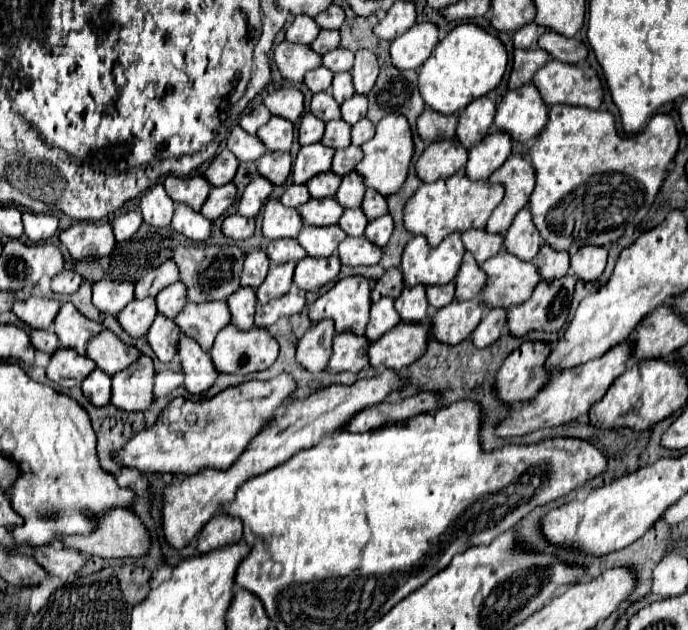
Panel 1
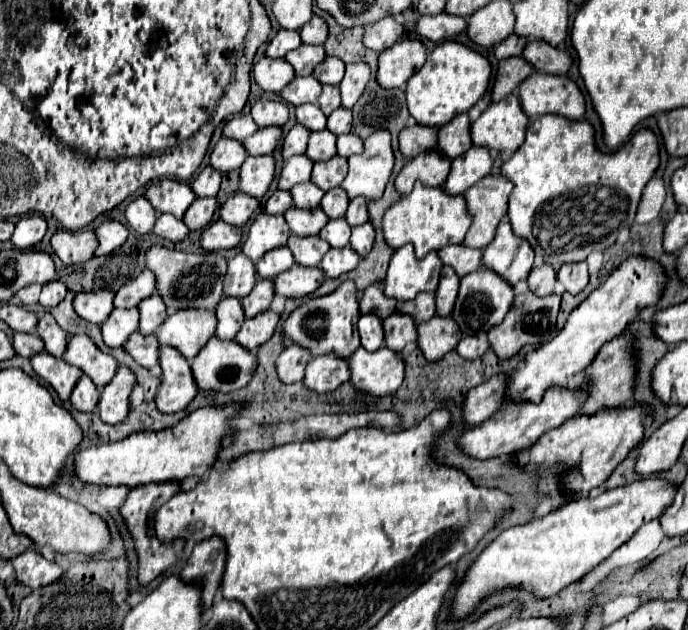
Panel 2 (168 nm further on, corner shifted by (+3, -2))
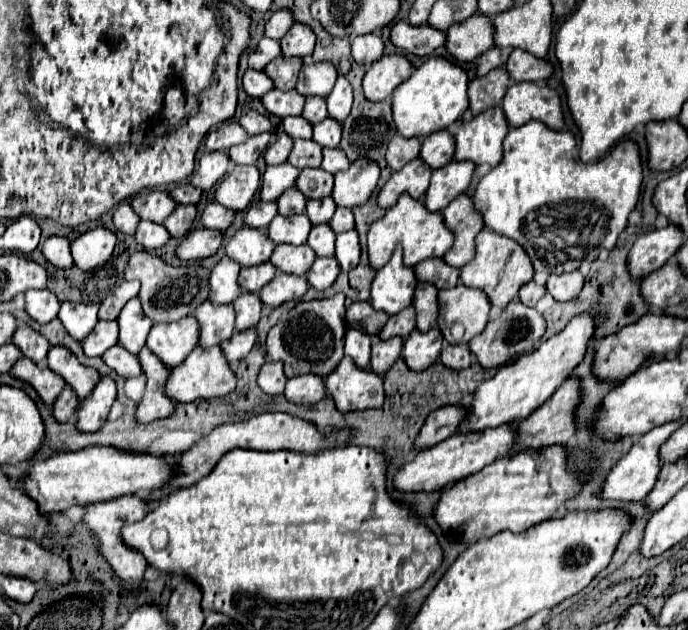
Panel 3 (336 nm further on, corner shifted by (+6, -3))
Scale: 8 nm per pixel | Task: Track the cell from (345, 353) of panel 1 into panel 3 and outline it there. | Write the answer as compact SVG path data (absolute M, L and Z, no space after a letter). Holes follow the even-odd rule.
M303 374L295 376L287 382L285 398L293 404L317 404L325 400L327 388L325 388L325 376L319 374Z

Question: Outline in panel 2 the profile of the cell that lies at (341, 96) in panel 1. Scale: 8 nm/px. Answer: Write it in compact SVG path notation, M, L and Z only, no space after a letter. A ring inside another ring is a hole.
M324 85L322 93L318 97L318 107L322 109L322 113L328 117L334 109L340 107L340 91L336 85Z

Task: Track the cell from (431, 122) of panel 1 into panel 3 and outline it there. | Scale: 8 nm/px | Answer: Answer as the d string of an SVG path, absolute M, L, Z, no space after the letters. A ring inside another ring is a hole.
M395 136L389 142L387 148L387 162L393 170L403 168L409 160L417 158L421 150L421 140L419 138L403 138L403 136Z

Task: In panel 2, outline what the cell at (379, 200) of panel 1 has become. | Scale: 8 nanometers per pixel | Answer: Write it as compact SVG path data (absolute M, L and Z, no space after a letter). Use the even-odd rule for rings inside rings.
M352 199L350 205L348 205L348 211L344 215L344 219L348 221L350 227L356 227L356 225L362 225L368 221L368 209L366 209L366 199Z

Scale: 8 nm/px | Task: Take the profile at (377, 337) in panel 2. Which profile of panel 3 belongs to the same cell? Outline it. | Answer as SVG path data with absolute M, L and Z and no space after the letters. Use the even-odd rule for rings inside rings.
M349 328L345 340L345 354L351 356L359 368L367 368L371 358L371 336L357 328Z

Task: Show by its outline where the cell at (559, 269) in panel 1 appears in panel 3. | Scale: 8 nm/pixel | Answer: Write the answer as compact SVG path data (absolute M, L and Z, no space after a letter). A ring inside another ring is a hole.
M529 282L529 284L523 284L521 290L519 290L519 300L525 304L525 306L535 306L537 300L545 294L545 286L539 286L537 282Z

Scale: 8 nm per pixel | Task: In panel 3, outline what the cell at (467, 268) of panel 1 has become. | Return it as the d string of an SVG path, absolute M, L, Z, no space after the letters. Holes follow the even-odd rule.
M419 282L413 306L417 308L417 328L427 332L439 318L439 290L431 282Z

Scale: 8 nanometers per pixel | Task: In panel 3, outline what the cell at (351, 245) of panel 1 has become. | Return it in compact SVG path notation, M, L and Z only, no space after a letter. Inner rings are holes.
M317 258L307 272L307 280L315 290L325 290L337 280L339 272L341 268L335 258Z

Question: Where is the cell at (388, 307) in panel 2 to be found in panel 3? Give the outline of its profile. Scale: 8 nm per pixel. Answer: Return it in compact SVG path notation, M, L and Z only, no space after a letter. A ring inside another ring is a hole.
M353 302L347 308L345 320L351 328L361 328L363 332L369 334L379 334L385 322L389 320L389 316L381 310L375 310L369 302Z

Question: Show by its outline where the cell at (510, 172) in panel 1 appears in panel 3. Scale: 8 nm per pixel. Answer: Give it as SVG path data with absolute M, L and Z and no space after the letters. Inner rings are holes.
M469 194L457 196L445 210L443 210L445 224L455 232L455 244L443 256L443 260L451 266L465 266L475 256L475 238L483 230L483 216L475 208L473 198Z

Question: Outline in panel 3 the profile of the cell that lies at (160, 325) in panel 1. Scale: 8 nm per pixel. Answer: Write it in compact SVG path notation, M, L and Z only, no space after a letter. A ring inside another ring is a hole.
M119 344L109 348L105 354L103 354L103 360L107 366L111 366L119 376L123 378L131 378L131 376L139 376L143 370L141 370L141 364L137 360L135 354L127 352L125 348L121 348Z

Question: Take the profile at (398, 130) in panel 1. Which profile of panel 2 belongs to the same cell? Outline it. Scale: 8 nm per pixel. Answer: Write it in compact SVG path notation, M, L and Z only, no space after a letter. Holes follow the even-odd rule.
M376 131L364 141L364 151L348 159L348 175L342 189L348 199L380 199L394 167L394 153L388 131Z

